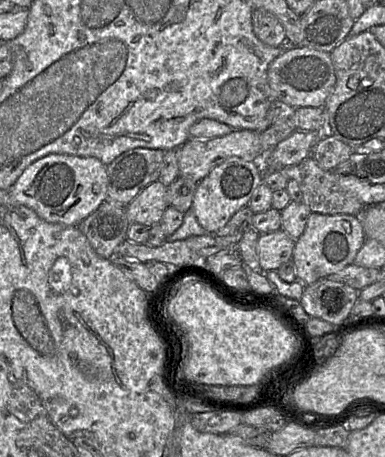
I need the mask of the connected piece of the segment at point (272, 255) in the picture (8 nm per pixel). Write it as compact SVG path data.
M281 229L260 234L257 241L257 256L262 272L276 271L292 258L294 241Z

